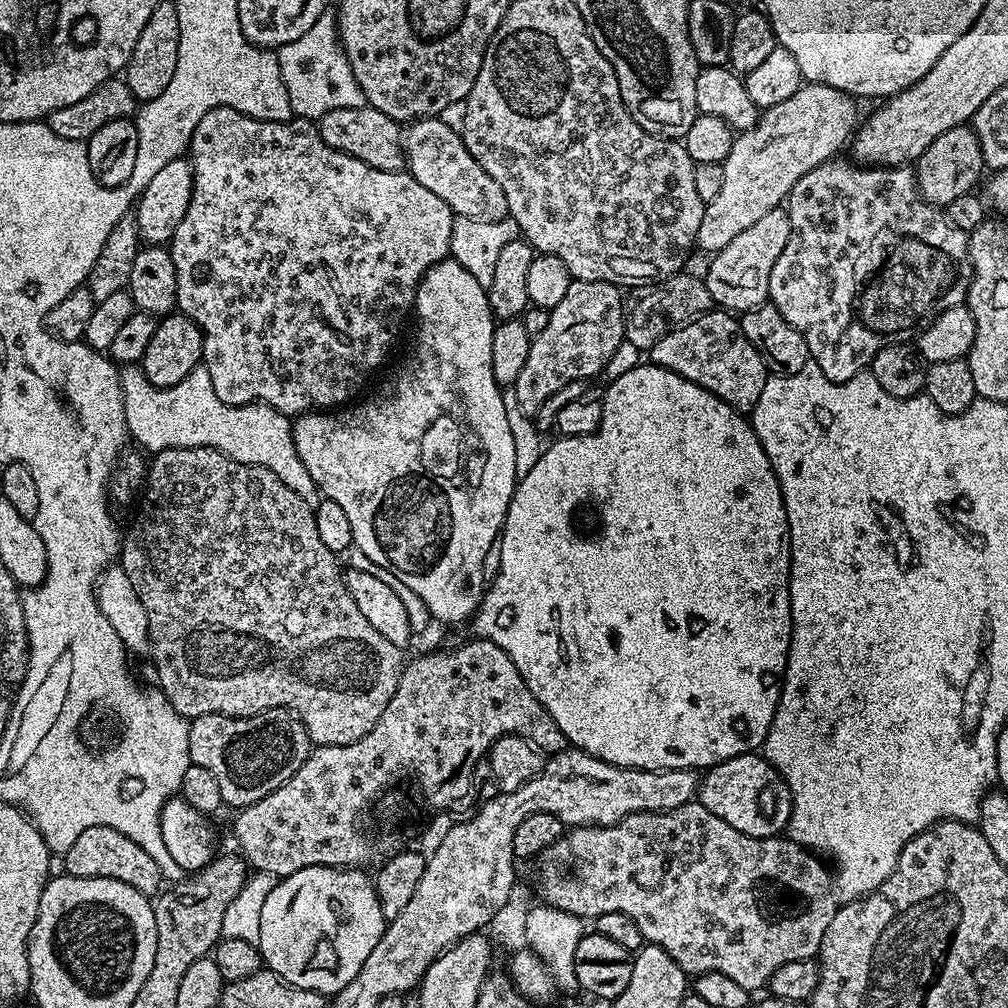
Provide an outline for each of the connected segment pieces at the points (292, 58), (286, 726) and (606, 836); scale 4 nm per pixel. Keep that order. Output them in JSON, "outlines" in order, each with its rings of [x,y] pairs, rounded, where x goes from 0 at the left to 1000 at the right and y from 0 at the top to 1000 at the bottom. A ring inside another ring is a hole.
{"outlines":[[[[321,11],[300,38],[280,45],[274,57],[280,69],[280,81],[284,81],[284,93],[288,93],[291,116],[313,121],[327,109],[362,106],[359,85],[355,85],[355,77],[351,77],[351,69],[347,69],[328,11]]],[[[269,702],[251,710],[221,710],[220,708],[200,708],[189,711],[187,719],[187,735],[188,736],[188,752],[190,757],[208,764],[216,775],[216,785],[220,787],[222,798],[237,804],[264,792],[272,784],[276,784],[304,756],[312,739],[304,720],[298,711],[284,702]]],[[[692,796],[678,798],[664,806],[634,806],[625,808],[614,813],[612,817],[598,819],[571,819],[561,828],[559,833],[550,835],[540,846],[534,850],[536,857],[536,881],[540,884],[539,896],[546,901],[563,905],[576,911],[590,911],[597,907],[621,907],[621,911],[629,911],[633,923],[637,923],[640,934],[652,937],[680,966],[688,969],[694,968],[697,964],[711,964],[720,966],[720,970],[732,974],[742,985],[749,985],[749,980],[757,981],[762,972],[772,962],[772,958],[780,958],[780,954],[807,951],[813,945],[815,927],[819,927],[819,919],[823,919],[823,911],[827,911],[831,900],[831,889],[827,884],[827,873],[817,862],[817,857],[813,848],[807,847],[795,837],[779,831],[777,828],[764,831],[748,831],[744,827],[736,827],[736,823],[728,823],[724,815],[716,815],[712,808],[704,808],[700,800]],[[560,860],[567,864],[567,870],[560,873]]]]}

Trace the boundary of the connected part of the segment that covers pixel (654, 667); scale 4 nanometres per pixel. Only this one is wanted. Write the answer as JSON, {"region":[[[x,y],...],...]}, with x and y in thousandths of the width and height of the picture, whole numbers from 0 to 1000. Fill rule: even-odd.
{"region":[[[636,359],[631,365],[623,367],[617,374],[609,376],[600,385],[599,393],[597,392],[595,397],[596,419],[591,428],[583,432],[563,431],[561,432],[563,433],[561,437],[552,437],[548,441],[545,439],[539,445],[537,454],[527,463],[526,470],[514,476],[510,490],[506,494],[500,522],[494,533],[498,544],[497,561],[493,572],[483,580],[480,594],[476,596],[476,602],[468,612],[466,622],[472,626],[469,628],[475,634],[490,637],[495,643],[502,645],[502,649],[510,657],[510,661],[514,661],[514,669],[518,669],[526,688],[530,688],[530,692],[534,692],[534,696],[538,696],[538,700],[542,700],[546,712],[550,712],[550,716],[554,716],[554,724],[558,724],[558,728],[566,741],[575,742],[589,752],[597,752],[597,756],[605,756],[609,760],[617,760],[618,762],[636,762],[650,766],[656,766],[662,762],[701,764],[729,750],[750,746],[757,739],[760,728],[764,724],[764,716],[768,716],[768,708],[774,695],[774,686],[778,680],[778,666],[782,660],[782,646],[786,636],[786,598],[782,588],[786,543],[784,542],[782,515],[780,514],[776,486],[772,474],[764,462],[764,454],[760,454],[760,446],[756,446],[756,438],[752,438],[752,431],[748,431],[745,420],[704,387],[646,359]],[[579,496],[587,496],[587,500],[591,500],[591,504],[595,504],[595,512],[599,512],[599,528],[595,528],[595,536],[591,536],[591,540],[579,540],[579,536],[575,536],[575,532],[571,532],[571,528],[567,528],[567,508],[571,508],[571,500],[579,500]]]}

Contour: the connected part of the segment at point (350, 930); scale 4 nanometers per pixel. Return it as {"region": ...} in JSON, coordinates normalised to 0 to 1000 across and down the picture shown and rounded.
{"region":[[[308,859],[304,863],[296,863],[296,867],[288,867],[287,869],[278,871],[275,875],[275,879],[272,883],[268,884],[268,887],[264,890],[264,895],[261,896],[259,907],[259,929],[256,936],[258,947],[261,955],[264,957],[265,963],[276,966],[285,976],[291,976],[293,980],[303,980],[305,984],[315,984],[318,986],[332,986],[337,984],[352,968],[355,966],[355,962],[359,962],[359,954],[363,954],[363,950],[367,950],[367,942],[371,942],[371,938],[375,938],[375,931],[379,931],[381,922],[383,920],[383,914],[379,907],[379,899],[377,898],[377,892],[373,886],[373,879],[368,868],[364,869],[364,864],[355,861],[320,861],[319,859]]]}

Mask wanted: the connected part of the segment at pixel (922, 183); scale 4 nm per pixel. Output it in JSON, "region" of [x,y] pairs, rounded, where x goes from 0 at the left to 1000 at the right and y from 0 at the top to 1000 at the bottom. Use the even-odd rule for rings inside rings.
{"region":[[[951,123],[946,125],[946,129],[938,129],[938,133],[931,133],[931,137],[927,137],[927,141],[923,141],[923,145],[919,145],[919,149],[907,161],[907,170],[909,188],[920,202],[938,204],[946,200],[946,196],[954,196],[954,192],[965,189],[969,186],[967,183],[971,181],[972,174],[978,171],[974,145],[970,141],[968,130],[960,123]]]}

